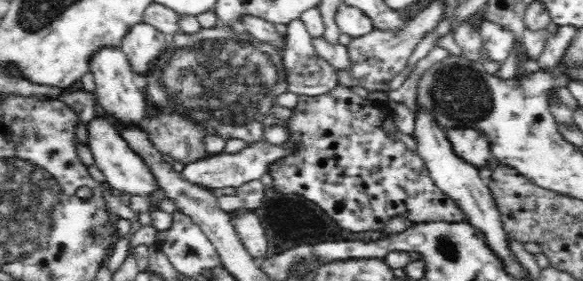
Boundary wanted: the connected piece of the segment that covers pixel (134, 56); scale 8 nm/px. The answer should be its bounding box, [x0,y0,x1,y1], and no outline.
[120,23,169,73]

